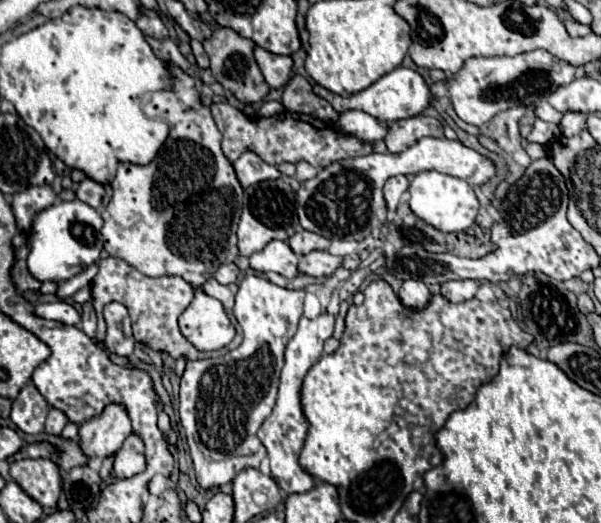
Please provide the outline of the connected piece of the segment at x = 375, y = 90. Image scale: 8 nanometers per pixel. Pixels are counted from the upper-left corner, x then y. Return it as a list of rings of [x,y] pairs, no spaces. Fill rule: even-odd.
[[[396,67],[394,71],[380,77],[368,89],[364,89],[360,93],[354,93],[350,97],[340,97],[340,95],[336,95],[336,93],[320,87],[320,85],[314,85],[314,93],[320,95],[322,99],[326,99],[338,113],[344,113],[348,109],[358,109],[358,111],[364,111],[364,113],[372,115],[380,123],[392,123],[392,121],[398,121],[398,119],[414,117],[414,115],[422,113],[422,109],[428,107],[428,103],[430,103],[430,91],[428,91],[426,81],[416,71],[406,69],[406,67]]]

